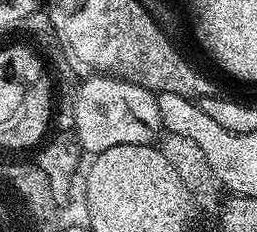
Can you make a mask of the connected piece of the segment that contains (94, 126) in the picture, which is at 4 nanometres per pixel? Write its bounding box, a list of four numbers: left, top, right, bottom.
[71,75,164,156]

